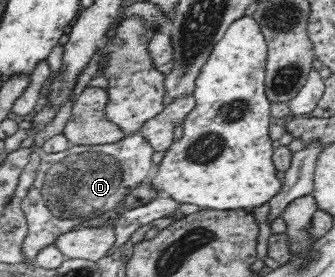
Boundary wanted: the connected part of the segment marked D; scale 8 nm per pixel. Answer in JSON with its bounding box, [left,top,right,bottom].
[22,133,154,261]

